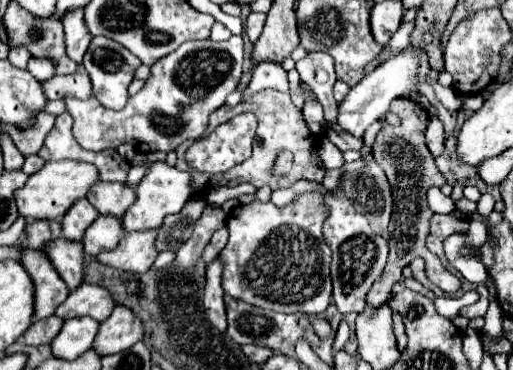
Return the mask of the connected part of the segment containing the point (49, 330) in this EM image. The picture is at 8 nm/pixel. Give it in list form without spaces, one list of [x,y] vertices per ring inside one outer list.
[[[51,315],[49,319],[41,319],[37,323],[33,323],[33,327],[29,327],[29,331],[23,335],[27,345],[43,345],[43,343],[51,343],[55,339],[55,335],[61,331],[63,327],[63,319],[57,315]]]

